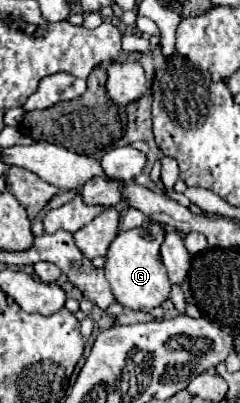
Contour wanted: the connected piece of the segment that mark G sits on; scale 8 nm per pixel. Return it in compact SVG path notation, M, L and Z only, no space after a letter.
M150 220L138 228L118 232L114 242L110 244L104 274L110 282L110 290L116 302L120 302L122 306L130 310L150 312L170 296L170 280L160 260L160 244L164 242L164 232L166 230L162 228L162 224Z

